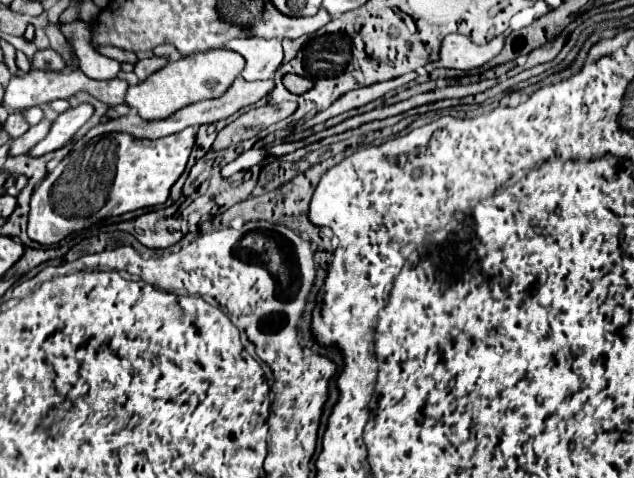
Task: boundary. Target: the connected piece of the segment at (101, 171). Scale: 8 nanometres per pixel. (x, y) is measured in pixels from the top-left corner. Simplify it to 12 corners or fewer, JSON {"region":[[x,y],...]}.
{"region":[[194,128],[76,146],[32,192],[28,238],[50,246],[164,204]]}

